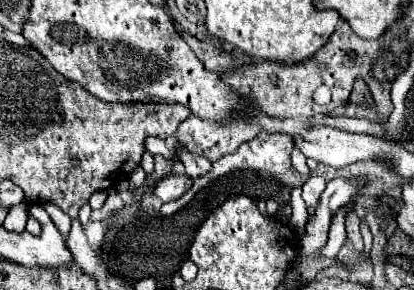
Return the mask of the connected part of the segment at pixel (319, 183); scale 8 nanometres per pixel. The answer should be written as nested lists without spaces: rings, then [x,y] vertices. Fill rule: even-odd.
[[[310,174],[310,178],[302,186],[302,198],[304,198],[304,202],[306,202],[308,208],[316,208],[316,204],[320,202],[320,194],[324,192],[324,188],[326,188],[326,180],[322,176]]]

